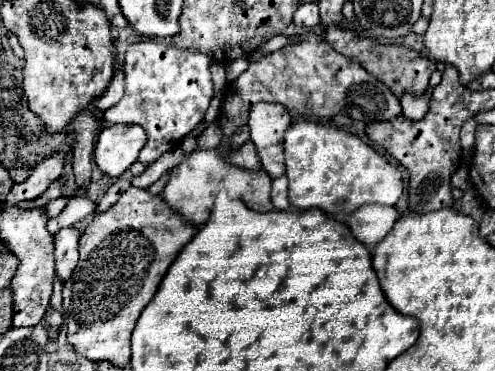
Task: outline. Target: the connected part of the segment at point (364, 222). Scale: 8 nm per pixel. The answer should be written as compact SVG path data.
M368 205L360 207L356 215L348 217L348 227L360 243L364 243L368 249L374 249L388 235L388 231L392 231L396 221L398 221L396 207Z

